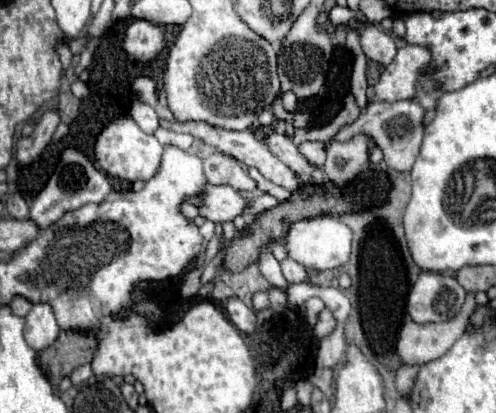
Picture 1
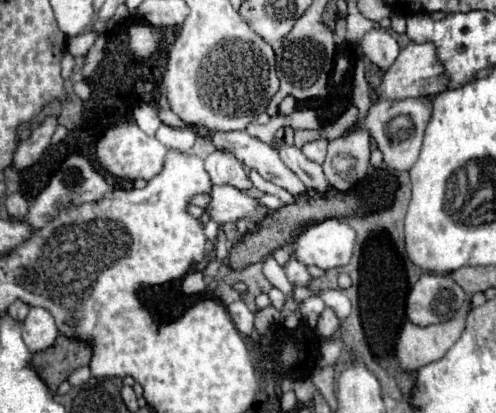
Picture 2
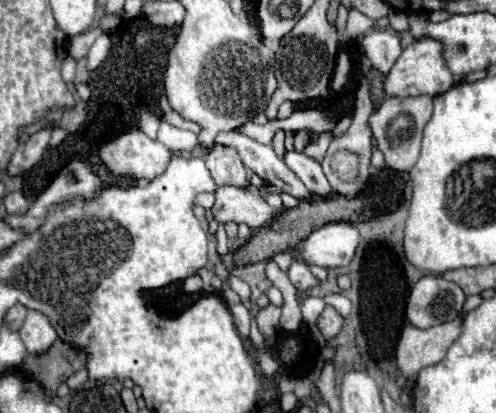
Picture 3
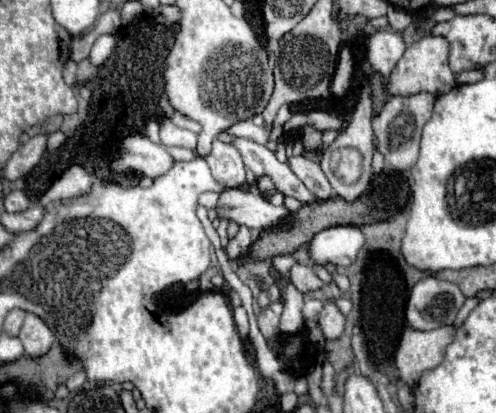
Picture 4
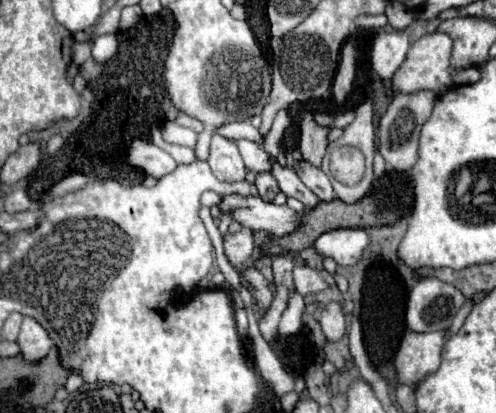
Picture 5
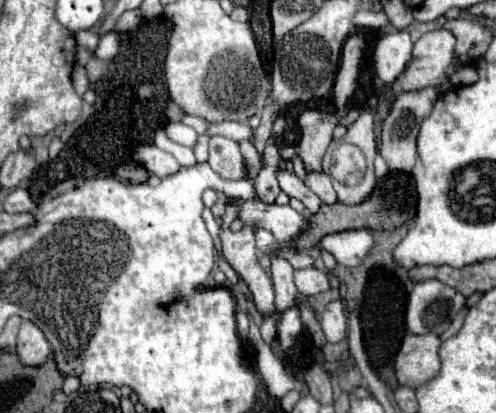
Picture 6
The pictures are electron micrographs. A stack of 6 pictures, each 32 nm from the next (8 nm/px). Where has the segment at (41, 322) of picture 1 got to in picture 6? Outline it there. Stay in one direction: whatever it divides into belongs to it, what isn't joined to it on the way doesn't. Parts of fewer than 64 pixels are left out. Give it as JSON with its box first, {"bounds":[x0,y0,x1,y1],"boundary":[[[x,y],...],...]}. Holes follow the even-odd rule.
{"bounds":[16,320,50,366],"boundary":[[[24,320],[20,326],[16,352],[18,352],[20,360],[24,360],[24,364],[40,366],[50,354],[50,342],[46,340],[44,332],[34,322]]]}

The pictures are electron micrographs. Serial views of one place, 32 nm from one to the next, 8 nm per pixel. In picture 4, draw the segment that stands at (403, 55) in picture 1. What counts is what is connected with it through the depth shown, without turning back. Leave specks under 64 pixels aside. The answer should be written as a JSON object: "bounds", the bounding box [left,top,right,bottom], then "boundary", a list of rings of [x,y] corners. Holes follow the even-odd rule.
{"bounds":[386,36,456,96],"boundary":[[[422,36],[420,40],[416,40],[406,48],[404,56],[388,76],[386,90],[388,94],[396,94],[396,96],[410,96],[420,92],[430,92],[438,96],[438,94],[450,92],[454,86],[456,86],[456,80],[448,66],[448,42],[440,36]]]}

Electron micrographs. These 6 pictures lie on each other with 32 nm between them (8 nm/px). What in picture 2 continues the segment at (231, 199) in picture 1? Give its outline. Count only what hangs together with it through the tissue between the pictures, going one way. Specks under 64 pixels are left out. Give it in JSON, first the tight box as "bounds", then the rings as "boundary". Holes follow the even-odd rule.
{"bounds":[206,186,268,224],"boundary":[[[212,186],[206,214],[216,224],[236,222],[240,218],[250,218],[252,224],[258,224],[268,214],[268,208],[258,206],[252,196],[246,196],[232,186]]]}

